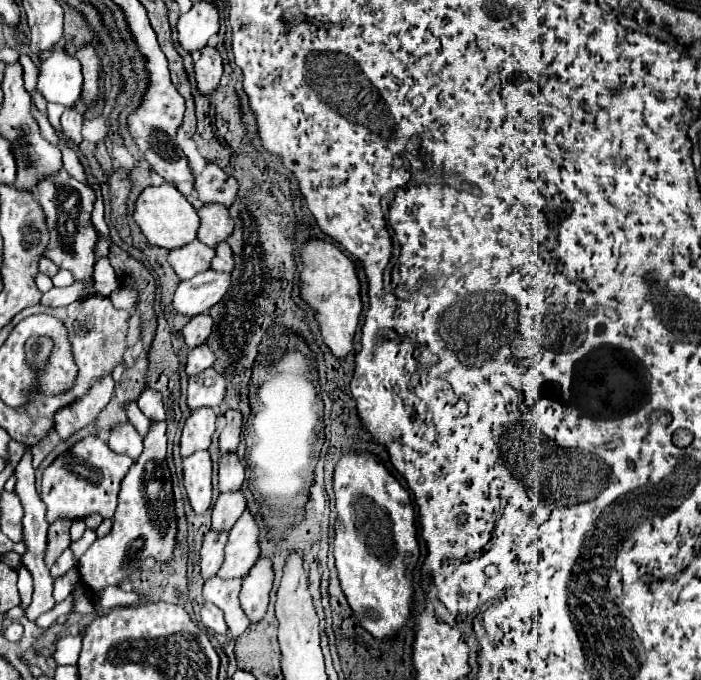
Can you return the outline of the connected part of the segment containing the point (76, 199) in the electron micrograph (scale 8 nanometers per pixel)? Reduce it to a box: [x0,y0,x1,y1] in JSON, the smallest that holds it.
[39,171,97,299]

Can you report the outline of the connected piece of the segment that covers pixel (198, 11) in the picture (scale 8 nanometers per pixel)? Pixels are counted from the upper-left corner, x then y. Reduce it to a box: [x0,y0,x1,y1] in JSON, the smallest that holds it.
[177,1,219,55]

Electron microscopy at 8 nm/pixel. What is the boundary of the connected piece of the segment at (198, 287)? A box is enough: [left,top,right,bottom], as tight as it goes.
[171,269,229,317]

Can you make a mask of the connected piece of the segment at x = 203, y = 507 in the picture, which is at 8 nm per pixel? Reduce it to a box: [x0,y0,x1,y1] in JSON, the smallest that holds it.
[183,451,211,513]

